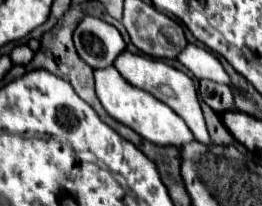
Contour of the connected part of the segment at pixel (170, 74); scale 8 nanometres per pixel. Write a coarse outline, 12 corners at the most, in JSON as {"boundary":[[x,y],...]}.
{"boundary":[[124,50],[126,82],[166,102],[200,142],[208,138],[192,80],[162,60]]}

